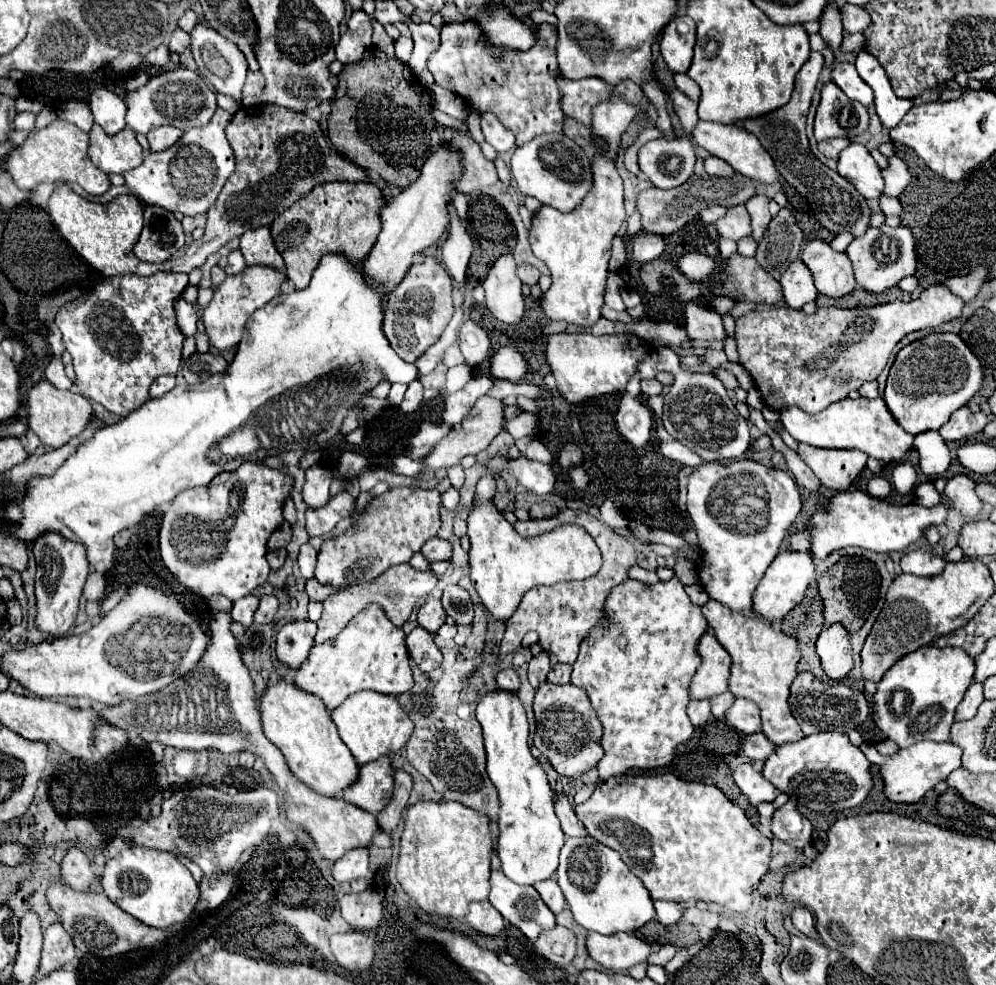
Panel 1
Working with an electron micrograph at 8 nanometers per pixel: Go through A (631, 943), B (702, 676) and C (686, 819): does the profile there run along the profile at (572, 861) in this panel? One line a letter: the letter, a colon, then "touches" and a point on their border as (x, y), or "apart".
A: touches (610, 933)
B: apart
C: touches (623, 862)

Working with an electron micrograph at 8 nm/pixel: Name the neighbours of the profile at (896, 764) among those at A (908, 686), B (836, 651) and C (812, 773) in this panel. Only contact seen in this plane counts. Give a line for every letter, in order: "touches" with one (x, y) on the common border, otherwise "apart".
A: touches (925, 741)
B: apart
C: touches (865, 755)

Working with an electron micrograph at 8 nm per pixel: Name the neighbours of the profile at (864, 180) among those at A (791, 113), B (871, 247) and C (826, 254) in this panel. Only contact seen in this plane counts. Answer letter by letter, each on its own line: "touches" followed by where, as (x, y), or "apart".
A: touches (851, 184)
B: apart
C: apart

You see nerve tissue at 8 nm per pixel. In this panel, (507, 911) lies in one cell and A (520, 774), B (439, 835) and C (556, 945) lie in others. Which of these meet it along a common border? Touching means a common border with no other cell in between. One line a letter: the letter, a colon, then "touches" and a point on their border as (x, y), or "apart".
A: touches (512, 880)
B: touches (491, 903)
C: touches (544, 930)

